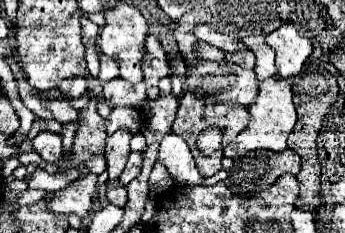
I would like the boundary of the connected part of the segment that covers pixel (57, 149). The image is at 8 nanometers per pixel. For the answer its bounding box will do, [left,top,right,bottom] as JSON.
[32,131,62,163]

